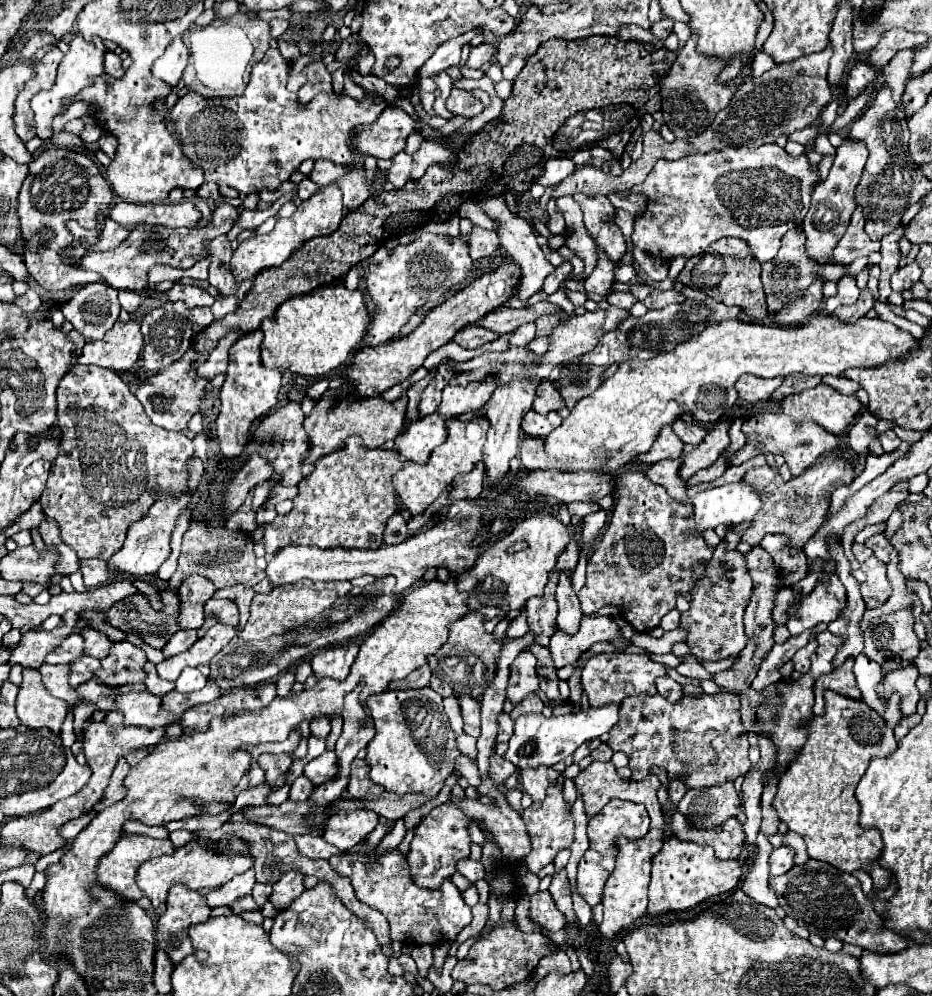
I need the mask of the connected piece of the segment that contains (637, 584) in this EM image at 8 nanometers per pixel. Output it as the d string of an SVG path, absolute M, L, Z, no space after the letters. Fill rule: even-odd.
M622 470L614 476L614 512L606 532L602 534L600 542L596 544L592 556L588 558L588 574L586 586L578 592L582 602L584 614L598 612L604 604L616 604L626 620L638 632L650 632L660 624L660 618L674 608L676 594L684 594L690 600L690 590L698 578L704 574L704 566L712 558L714 548L708 546L700 532L694 532L694 516L692 506L682 504L668 496L666 488L654 484L644 472L640 470Z

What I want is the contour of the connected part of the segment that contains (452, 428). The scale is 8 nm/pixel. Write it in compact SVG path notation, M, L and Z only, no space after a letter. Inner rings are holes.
M450 418L446 420L446 430L448 430L446 442L432 450L430 460L426 464L414 464L410 460L402 460L402 468L392 478L396 494L412 514L424 512L456 476L468 474L478 462L484 460L482 442L472 442L466 436L466 422L458 418Z

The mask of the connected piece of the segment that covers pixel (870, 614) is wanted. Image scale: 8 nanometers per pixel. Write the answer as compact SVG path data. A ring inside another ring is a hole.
M896 552L892 554L892 564L888 564L888 580L894 584L892 588L892 596L886 604L882 604L882 608L876 608L876 610L866 610L862 620L860 620L860 630L866 632L868 624L872 618L876 616L882 616L886 612L894 612L894 610L902 610L902 608L910 608L912 606L912 600L914 600L914 590L908 586L908 580L900 574L898 570L898 556Z

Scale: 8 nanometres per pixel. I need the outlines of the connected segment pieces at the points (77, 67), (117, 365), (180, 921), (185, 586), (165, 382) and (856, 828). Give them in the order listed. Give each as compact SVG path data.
M76 36L70 42L70 50L68 54L62 58L60 66L58 66L58 78L54 82L54 86L50 90L40 90L34 98L32 98L32 110L34 110L34 120L36 120L36 134L42 140L48 140L52 136L52 120L76 98L76 94L90 86L94 82L94 78L98 74L104 72L104 44L100 38L94 38L94 42L86 42L82 36Z
M130 318L128 322L114 324L110 332L102 340L86 342L82 348L82 356L78 358L78 364L94 364L102 366L114 372L130 370L142 352L142 332L140 332L140 320Z
M184 884L170 888L166 906L166 912L156 924L156 946L168 954L172 964L178 964L192 952L188 928L206 922L210 918L210 908L200 892L190 890Z
M188 576L178 588L180 594L180 628L198 630L204 624L204 604L216 592L214 584L204 576Z
M188 350L186 356L182 356L182 360L178 360L178 364L170 364L170 368L166 368L166 372L152 374L136 390L136 398L140 400L146 414L150 416L150 420L156 426L166 428L166 430L174 430L174 432L186 430L186 424L190 422L192 414L198 412L198 406L200 406L200 400L204 396L204 388L208 386L208 380L202 380L196 376L196 370L190 368L192 360L196 360L196 352Z
M824 692L824 714L808 718L802 728L808 732L808 740L792 760L786 772L780 776L778 792L772 806L778 818L786 822L788 830L800 834L806 842L808 856L832 864L844 872L864 870L874 880L874 890L882 890L890 884L892 876L878 864L882 850L882 838L878 830L864 830L858 824L858 800L854 790L864 776L874 756L884 758L896 750L896 738L884 720L868 708L862 700L850 700L838 696L838 692Z

